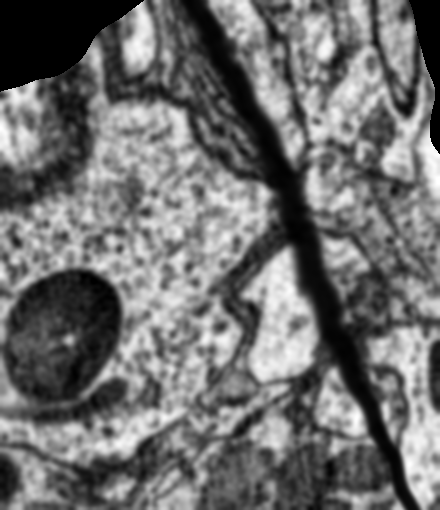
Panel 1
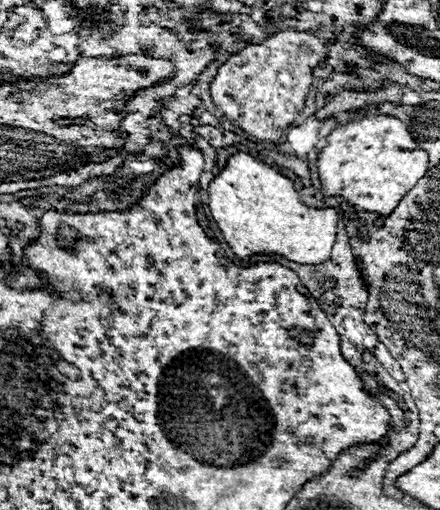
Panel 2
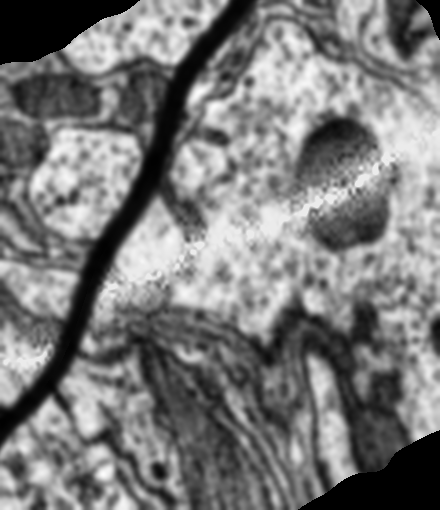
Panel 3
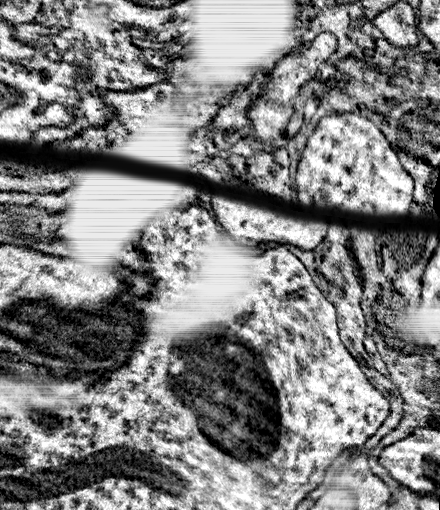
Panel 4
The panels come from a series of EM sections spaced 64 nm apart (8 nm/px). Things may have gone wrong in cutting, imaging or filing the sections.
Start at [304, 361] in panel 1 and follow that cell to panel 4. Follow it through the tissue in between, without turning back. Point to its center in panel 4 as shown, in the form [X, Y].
[252, 214]

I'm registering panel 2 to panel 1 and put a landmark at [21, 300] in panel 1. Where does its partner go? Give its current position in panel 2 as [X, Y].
[163, 435]

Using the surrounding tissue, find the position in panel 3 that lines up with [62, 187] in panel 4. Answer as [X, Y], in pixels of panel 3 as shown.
[251, 434]

